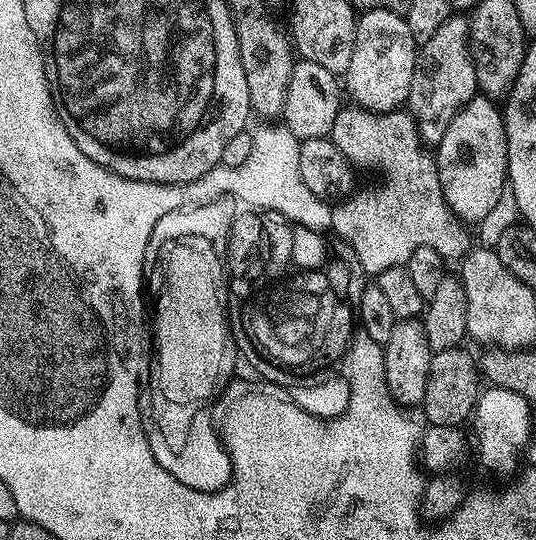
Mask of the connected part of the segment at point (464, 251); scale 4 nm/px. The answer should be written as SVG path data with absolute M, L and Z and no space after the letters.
M358 105L342 106L331 138L350 163L358 168L378 167L385 174L378 191L354 194L338 202L331 213L332 234L355 249L356 263L366 276L376 277L383 269L404 265L420 247L435 249L447 261L460 261L469 254L470 228L447 205L434 152L423 142L408 110L369 111Z

